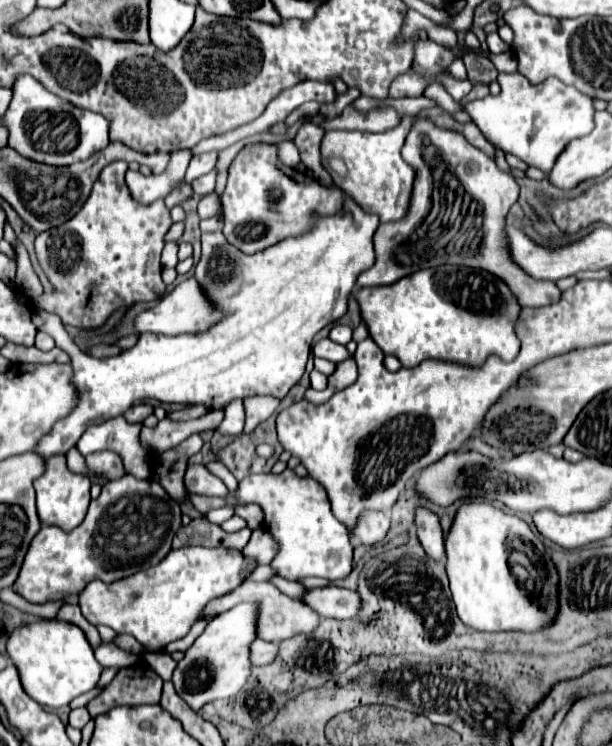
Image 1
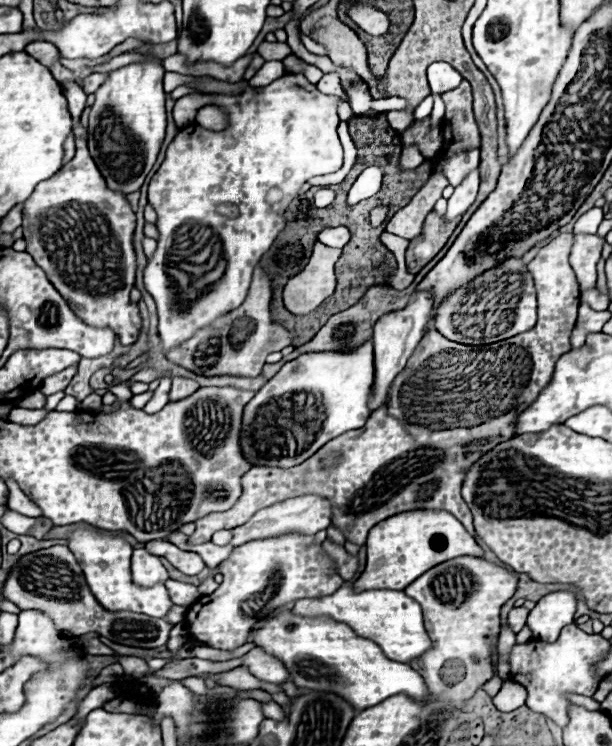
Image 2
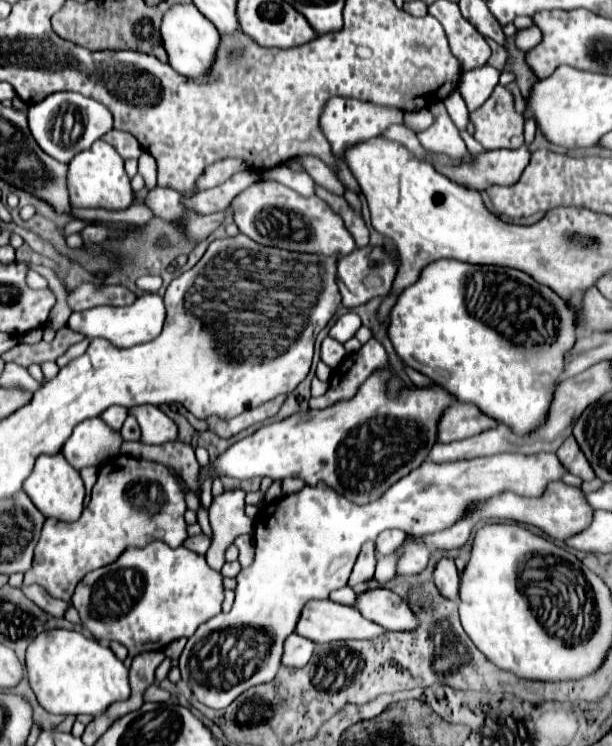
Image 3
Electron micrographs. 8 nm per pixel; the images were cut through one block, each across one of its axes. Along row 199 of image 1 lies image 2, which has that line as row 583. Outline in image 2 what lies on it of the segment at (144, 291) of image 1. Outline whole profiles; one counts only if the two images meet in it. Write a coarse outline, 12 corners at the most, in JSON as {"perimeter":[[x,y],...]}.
{"perimeter":[[82,522],[68,532],[92,594],[106,610],[162,618],[164,584],[130,578],[124,536]]}

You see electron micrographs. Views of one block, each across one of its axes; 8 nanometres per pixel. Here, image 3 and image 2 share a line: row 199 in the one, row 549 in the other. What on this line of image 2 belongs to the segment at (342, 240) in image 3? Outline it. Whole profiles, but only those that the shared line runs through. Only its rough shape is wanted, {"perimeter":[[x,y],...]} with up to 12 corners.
{"perimeter":[[314,536],[236,546],[224,582],[186,612],[216,650],[248,642],[256,620],[344,580]]}

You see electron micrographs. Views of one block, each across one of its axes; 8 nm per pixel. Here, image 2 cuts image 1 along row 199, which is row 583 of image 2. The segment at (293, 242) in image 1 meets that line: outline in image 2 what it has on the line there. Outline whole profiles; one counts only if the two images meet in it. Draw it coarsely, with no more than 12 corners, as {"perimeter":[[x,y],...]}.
{"perimeter":[[400,590],[298,600],[292,614],[344,622],[390,660],[432,648],[420,604]]}

